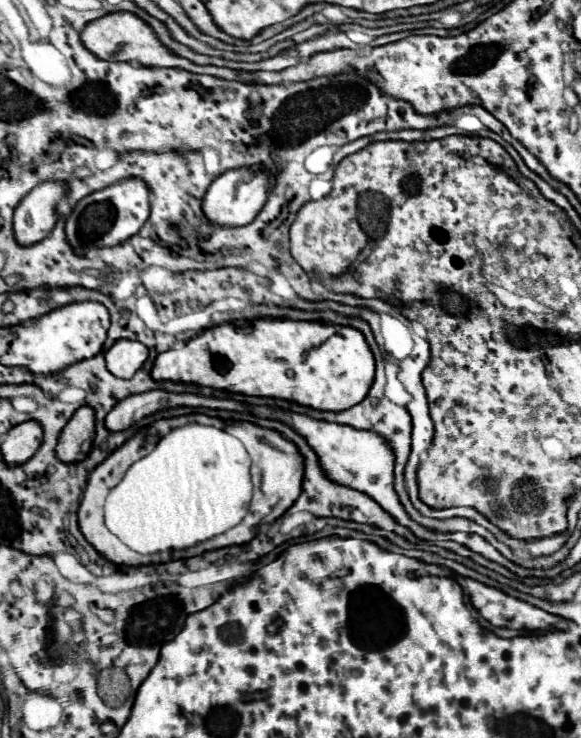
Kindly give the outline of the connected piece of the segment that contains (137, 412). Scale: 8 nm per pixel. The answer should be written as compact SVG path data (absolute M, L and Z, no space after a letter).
M149 390L149 392L141 392L137 396L127 396L125 400L119 400L113 410L107 414L105 418L105 426L111 432L117 430L125 430L131 424L139 422L141 418L163 410L163 408L175 408L175 406L191 406L191 408L199 408L203 406L205 398L199 394L175 394L175 392L165 392L165 390Z

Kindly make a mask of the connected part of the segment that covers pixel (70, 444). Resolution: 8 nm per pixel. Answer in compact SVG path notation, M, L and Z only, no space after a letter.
M81 406L59 436L57 458L67 464L81 462L91 452L93 436L95 436L95 410L91 406Z

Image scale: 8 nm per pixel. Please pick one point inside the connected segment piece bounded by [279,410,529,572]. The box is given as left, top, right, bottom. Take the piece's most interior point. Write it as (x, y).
(363, 460)

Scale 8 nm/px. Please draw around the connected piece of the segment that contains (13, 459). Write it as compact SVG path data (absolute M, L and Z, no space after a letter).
M25 420L13 426L1 444L5 462L11 466L27 462L37 452L41 440L43 440L43 432L37 420Z

